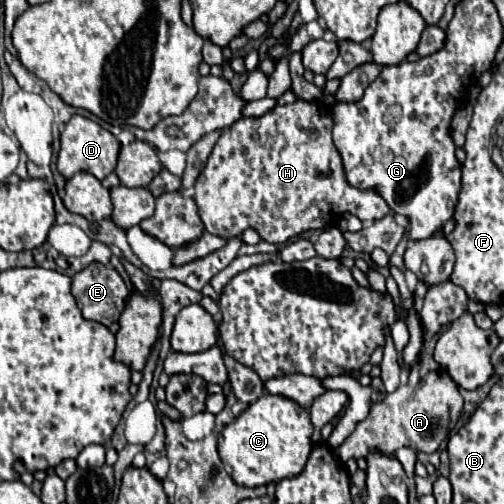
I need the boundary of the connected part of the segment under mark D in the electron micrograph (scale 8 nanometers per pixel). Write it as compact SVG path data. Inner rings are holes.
M75 114L61 132L61 150L57 158L57 170L65 178L71 178L77 172L89 172L95 178L103 180L107 174L115 170L117 156L119 156L119 140L109 130L101 128L97 122Z

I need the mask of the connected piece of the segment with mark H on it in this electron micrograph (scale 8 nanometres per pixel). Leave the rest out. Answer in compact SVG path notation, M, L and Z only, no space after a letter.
M301 98L293 104L275 106L271 112L259 118L239 118L233 126L223 130L195 184L193 200L199 208L205 230L219 238L233 238L241 236L243 230L253 228L265 242L283 244L301 232L325 230L327 226L339 222L337 218L341 218L345 212L355 214L361 222L373 222L381 216L387 216L391 208L379 192L359 190L347 182L341 156L331 140L331 130L331 106L325 106L323 102L307 102Z

